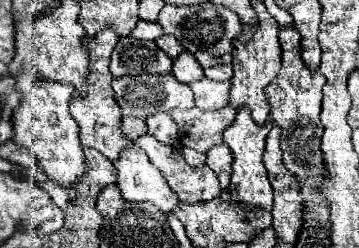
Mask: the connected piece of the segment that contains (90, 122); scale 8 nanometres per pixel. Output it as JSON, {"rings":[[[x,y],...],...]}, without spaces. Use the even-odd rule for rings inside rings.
{"rings":[[[110,28],[102,30],[94,38],[85,37],[83,43],[89,54],[89,72],[87,72],[87,94],[81,98],[71,98],[71,116],[79,126],[79,138],[81,146],[95,148],[109,160],[115,160],[119,156],[119,150],[127,146],[129,140],[121,136],[119,130],[119,120],[122,113],[119,105],[114,98],[111,87],[113,76],[109,70],[111,54],[118,42],[118,37]]]}

